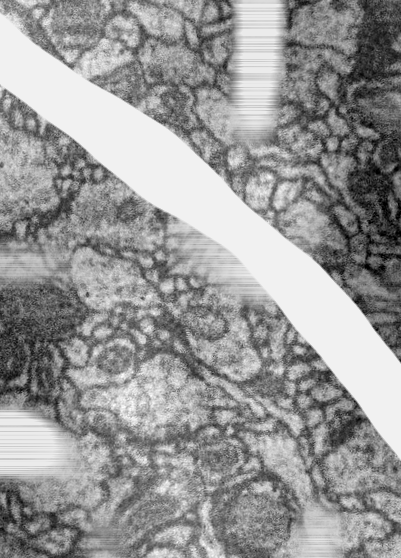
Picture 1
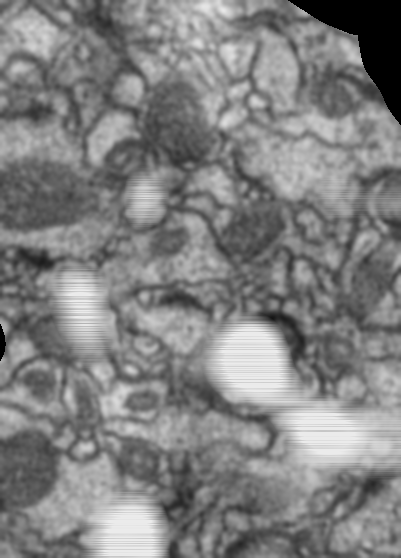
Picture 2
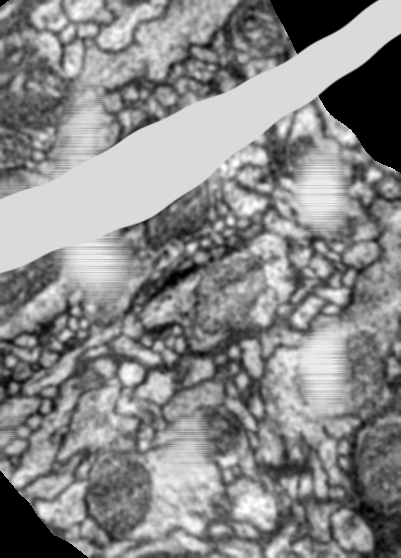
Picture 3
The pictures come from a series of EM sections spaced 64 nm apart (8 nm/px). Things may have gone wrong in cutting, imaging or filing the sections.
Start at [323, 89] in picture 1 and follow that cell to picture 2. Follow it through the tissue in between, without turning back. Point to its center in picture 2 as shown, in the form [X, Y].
[353, 192]

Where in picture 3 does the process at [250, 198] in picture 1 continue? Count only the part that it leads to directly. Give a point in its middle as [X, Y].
[246, 205]

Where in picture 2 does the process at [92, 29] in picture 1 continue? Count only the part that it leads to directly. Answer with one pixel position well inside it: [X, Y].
[92, 99]

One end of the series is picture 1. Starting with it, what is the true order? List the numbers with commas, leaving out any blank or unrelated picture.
1, 2, 3

